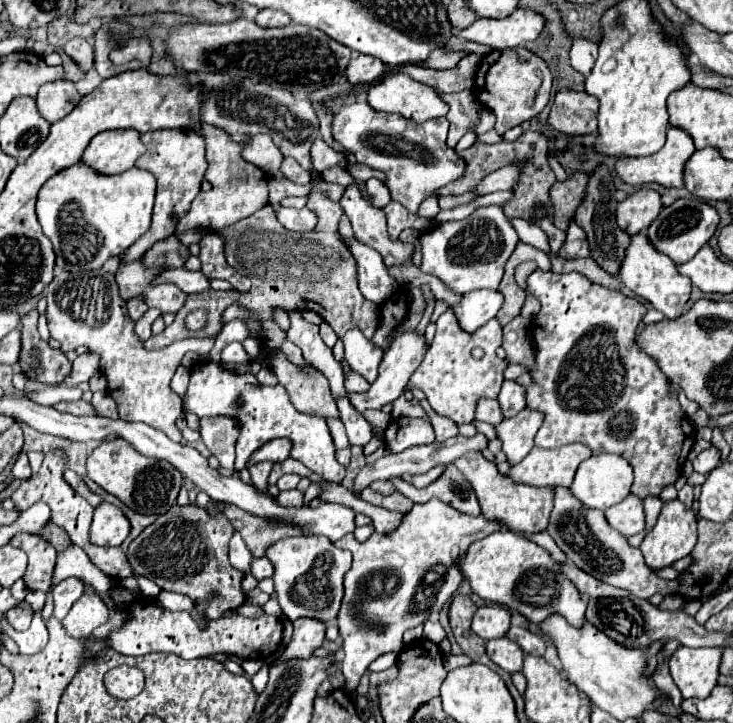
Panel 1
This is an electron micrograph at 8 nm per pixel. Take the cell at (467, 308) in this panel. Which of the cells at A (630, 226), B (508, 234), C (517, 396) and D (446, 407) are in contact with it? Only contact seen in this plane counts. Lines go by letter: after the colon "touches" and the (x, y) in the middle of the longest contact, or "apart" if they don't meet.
A: apart
B: touches (480, 289)
C: apart
D: touches (473, 330)

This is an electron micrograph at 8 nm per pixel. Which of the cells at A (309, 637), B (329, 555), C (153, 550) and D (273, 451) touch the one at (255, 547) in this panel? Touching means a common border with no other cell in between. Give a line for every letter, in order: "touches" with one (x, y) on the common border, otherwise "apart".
A: apart
B: touches (280, 539)
C: touches (227, 518)
D: apart

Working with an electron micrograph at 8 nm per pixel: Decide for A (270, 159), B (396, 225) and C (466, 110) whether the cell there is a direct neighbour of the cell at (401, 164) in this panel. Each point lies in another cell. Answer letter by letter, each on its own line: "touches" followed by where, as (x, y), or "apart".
A: apart
B: touches (404, 207)
C: touches (447, 133)

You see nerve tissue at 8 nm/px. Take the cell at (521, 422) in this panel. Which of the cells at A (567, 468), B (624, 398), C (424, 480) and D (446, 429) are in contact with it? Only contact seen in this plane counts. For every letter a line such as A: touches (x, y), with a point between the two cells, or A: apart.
A: touches (524, 457)
B: touches (542, 421)
C: apart
D: apart

